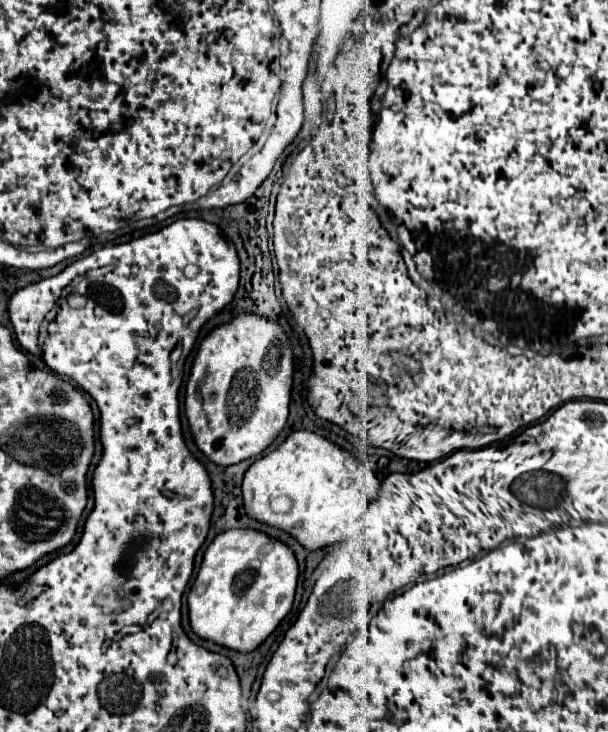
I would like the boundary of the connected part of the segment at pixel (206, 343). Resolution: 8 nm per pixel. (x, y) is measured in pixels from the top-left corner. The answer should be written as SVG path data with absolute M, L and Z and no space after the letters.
M246 311L232 321L214 327L200 341L186 385L186 417L198 449L218 465L234 465L248 457L256 457L274 441L288 419L292 377L294 351L288 333L278 319Z

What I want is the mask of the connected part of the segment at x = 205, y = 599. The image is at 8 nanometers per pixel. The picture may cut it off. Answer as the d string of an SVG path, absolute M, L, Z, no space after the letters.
M228 529L206 549L188 595L190 625L196 635L236 651L256 649L288 615L300 567L284 541L256 529Z

